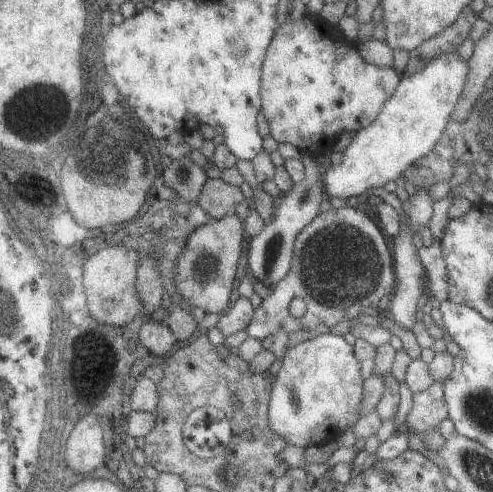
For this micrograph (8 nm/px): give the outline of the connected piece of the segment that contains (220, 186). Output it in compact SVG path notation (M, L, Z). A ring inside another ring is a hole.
M207 178L201 187L196 204L209 216L219 219L232 212L234 206L243 200L243 194L238 186L225 184L220 178Z

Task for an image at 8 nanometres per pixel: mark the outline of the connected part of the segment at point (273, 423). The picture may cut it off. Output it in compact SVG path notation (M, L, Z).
M319 333L287 349L275 366L278 371L273 376L266 419L271 432L281 437L287 445L305 448L333 441L341 431L351 427L358 419L362 399L360 364L353 356L352 346L342 336Z

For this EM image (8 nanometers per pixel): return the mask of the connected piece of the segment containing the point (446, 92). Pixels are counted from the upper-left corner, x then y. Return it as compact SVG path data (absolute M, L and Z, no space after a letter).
M457 52L441 53L420 71L401 74L393 94L383 103L377 116L365 128L354 132L342 151L341 162L321 172L326 198L347 199L362 192L378 192L383 184L397 180L407 166L427 154L450 121L467 69L467 63L461 61Z

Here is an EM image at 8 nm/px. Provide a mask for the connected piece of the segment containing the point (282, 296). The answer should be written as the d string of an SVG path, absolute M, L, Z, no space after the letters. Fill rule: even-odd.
M323 207L307 226L304 226L294 238L292 257L287 274L276 282L259 306L252 312L252 317L244 328L246 336L263 340L267 335L284 330L287 334L295 330L311 330L317 324L327 328L337 322L351 320L359 314L379 315L377 303L385 295L390 296L394 285L392 257L385 246L379 228L365 215L353 208ZM292 298L301 298L306 304L306 311L300 318L293 318L287 312Z

